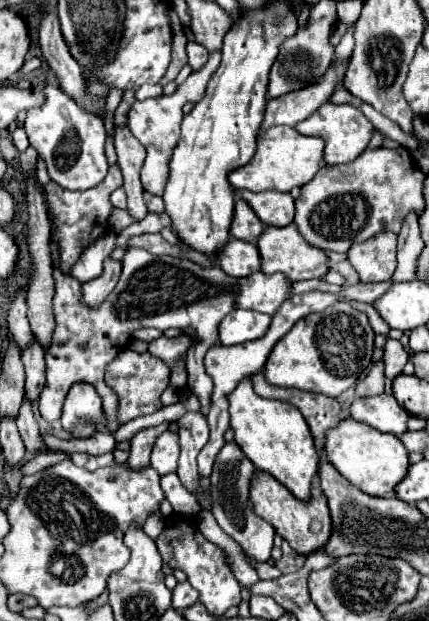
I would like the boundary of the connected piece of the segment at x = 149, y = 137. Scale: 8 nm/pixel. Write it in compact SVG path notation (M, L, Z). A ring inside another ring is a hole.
M211 51L209 53L209 61L199 69L193 71L183 85L177 87L177 91L173 95L159 95L155 99L145 99L145 101L135 101L133 107L127 113L127 125L133 131L133 135L145 145L147 149L147 159L145 165L141 169L141 183L143 189L149 191L151 195L163 195L165 191L165 183L167 183L167 175L169 175L169 161L171 161L171 153L175 149L175 141L179 139L179 125L183 119L183 103L187 101L197 101L201 99L207 87L207 81L211 79L213 71L219 67L221 61L221 51Z

